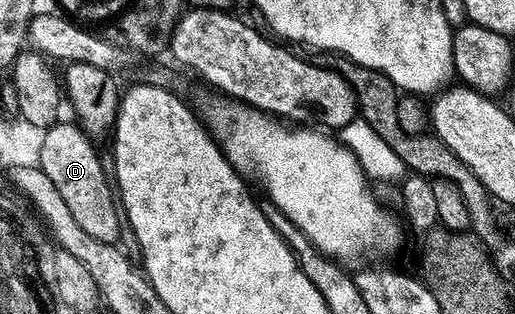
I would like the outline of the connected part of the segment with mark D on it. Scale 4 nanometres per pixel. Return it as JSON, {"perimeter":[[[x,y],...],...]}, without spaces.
{"perimeter":[[[57,121],[56,125],[46,130],[39,168],[42,172],[46,172],[46,176],[50,176],[54,188],[58,188],[62,201],[68,205],[74,215],[75,222],[90,236],[102,240],[102,244],[115,246],[120,241],[120,223],[114,212],[114,203],[110,189],[106,185],[106,176],[103,175],[101,155],[96,155],[92,148],[93,141],[79,125],[64,121]]]}

